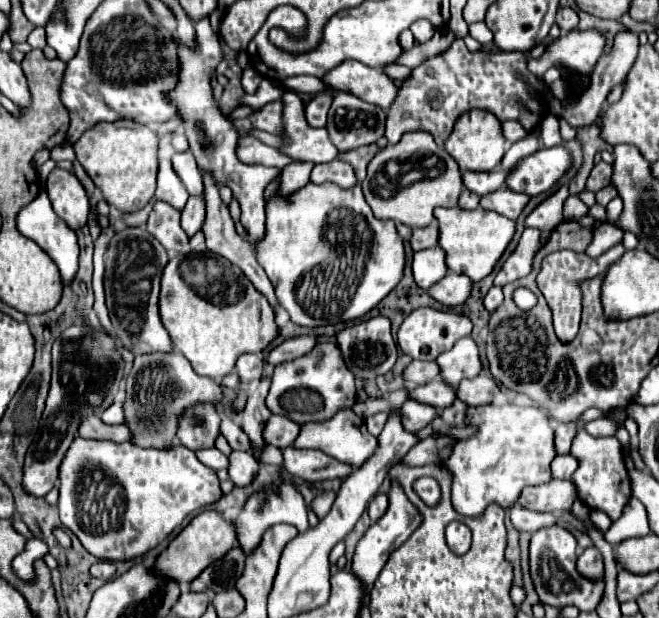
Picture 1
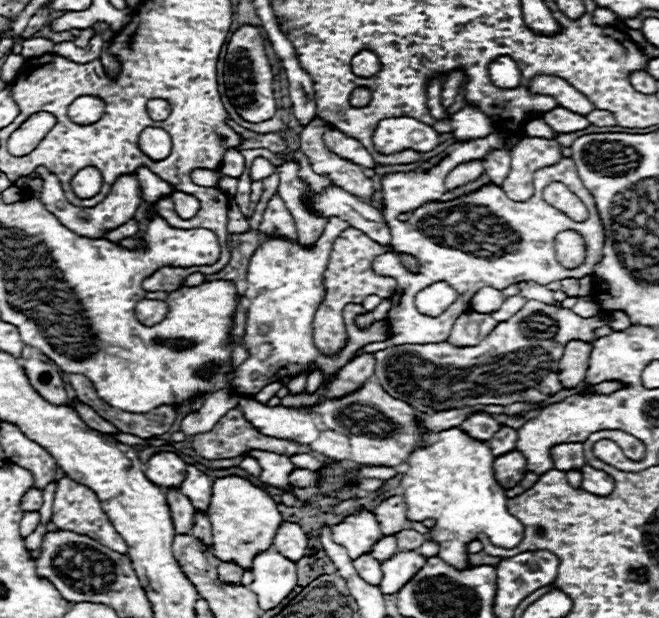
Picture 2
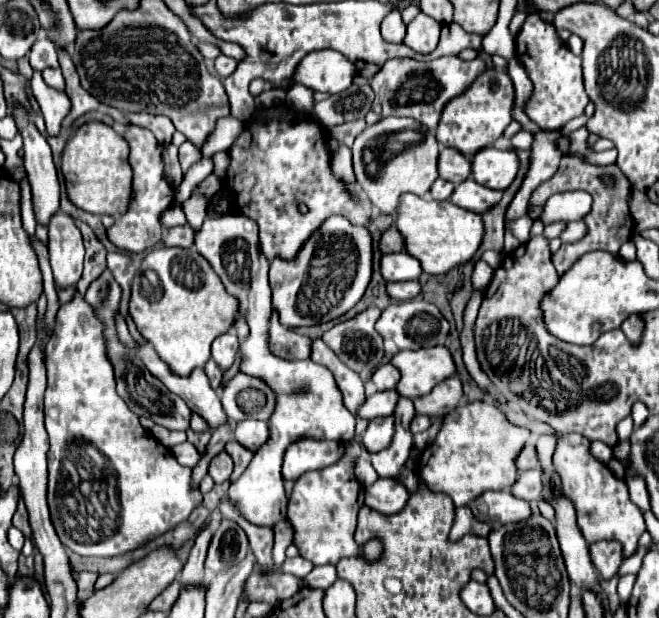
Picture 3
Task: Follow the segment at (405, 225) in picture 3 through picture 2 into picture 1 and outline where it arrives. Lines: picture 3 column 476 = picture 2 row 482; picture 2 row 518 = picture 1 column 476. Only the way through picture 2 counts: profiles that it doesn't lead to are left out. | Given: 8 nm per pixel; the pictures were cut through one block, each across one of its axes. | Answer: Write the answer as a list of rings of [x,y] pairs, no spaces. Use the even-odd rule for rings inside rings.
[[[436,208],[434,216],[438,218],[440,226],[440,248],[446,250],[446,264],[452,272],[466,274],[474,282],[480,282],[486,278],[508,244],[514,238],[516,222],[504,218],[498,212],[490,212],[484,208],[476,210],[462,210],[462,208]]]

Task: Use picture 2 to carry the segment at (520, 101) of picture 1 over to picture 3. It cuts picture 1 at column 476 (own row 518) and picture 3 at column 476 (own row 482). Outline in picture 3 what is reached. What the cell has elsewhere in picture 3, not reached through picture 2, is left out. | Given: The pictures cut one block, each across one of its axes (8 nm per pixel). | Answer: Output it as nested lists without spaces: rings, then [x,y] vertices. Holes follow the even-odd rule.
[[[444,56],[430,62],[416,62],[410,58],[388,60],[370,82],[372,90],[376,92],[376,100],[370,116],[376,116],[376,118],[406,116],[422,122],[430,130],[436,130],[444,106],[452,98],[464,94],[464,90],[468,90],[474,78],[478,78],[484,70],[486,70],[486,64],[482,58],[460,60],[458,56]]]

